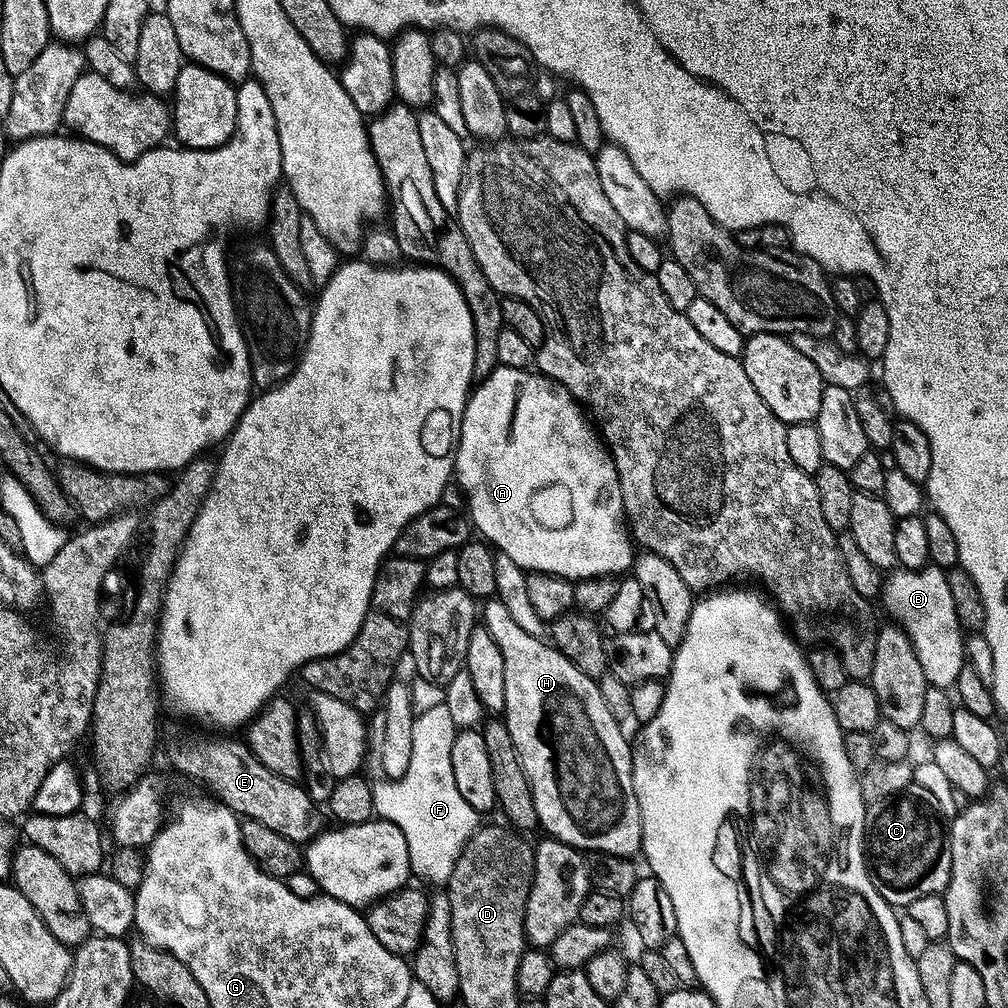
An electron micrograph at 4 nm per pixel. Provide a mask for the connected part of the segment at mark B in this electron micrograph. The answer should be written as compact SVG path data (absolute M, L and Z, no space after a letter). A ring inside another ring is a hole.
M935 566L924 568L921 572L893 571L884 585L883 600L885 610L910 638L922 662L922 670L926 670L929 685L955 689L958 674L962 674L966 663L966 632L960 626L954 594L950 594L948 572Z

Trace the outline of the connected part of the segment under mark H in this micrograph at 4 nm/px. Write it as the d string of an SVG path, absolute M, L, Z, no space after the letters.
M499 598L483 605L482 624L488 628L506 662L506 706L503 715L510 738L514 738L522 770L526 770L526 778L534 794L534 806L538 806L540 828L548 831L545 833L551 839L579 848L585 854L596 852L621 858L639 857L644 847L644 823L638 794L634 790L634 748L622 738L599 683L582 674L582 670L578 670L578 666L570 663L551 643L539 636L526 634L526 630L510 618L510 610L506 610Z

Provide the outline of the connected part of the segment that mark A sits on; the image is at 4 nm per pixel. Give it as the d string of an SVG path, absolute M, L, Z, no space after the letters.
M497 367L496 371L473 391L469 399L468 409L464 412L464 425L460 431L460 447L456 449L454 476L458 484L460 480L461 490L468 495L468 504L472 507L470 520L475 531L479 535L481 532L485 536L481 537L493 549L514 558L514 562L518 562L518 566L525 572L529 574L541 572L547 576L557 576L563 580L579 582L581 580L596 580L600 577L620 578L633 571L634 540L630 535L629 525L626 523L622 486L618 478L616 461L613 460L612 453L608 451L601 433L590 423L585 409L573 400L571 394L561 388L555 380L549 380L548 377L539 375L532 370L523 372L522 370Z

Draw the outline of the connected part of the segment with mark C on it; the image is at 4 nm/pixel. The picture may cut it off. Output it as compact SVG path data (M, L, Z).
M919 786L913 787L901 796L893 796L873 807L868 814L866 829L866 855L868 857L868 873L872 876L874 886L882 898L900 910L908 910L912 903L922 898L941 896L947 892L952 877L952 850L946 828L940 825L941 817L924 799L928 792Z

